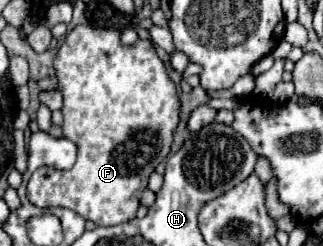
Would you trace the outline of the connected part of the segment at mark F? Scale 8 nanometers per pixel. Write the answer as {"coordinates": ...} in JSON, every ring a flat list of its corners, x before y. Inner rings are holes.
{"coordinates":[[76,25,66,35,54,57,54,71,64,95,62,133,68,141,76,143,78,159,70,171,56,171,50,167,38,169,28,181,28,199,42,209,68,207,96,225,120,225,134,219,148,177,154,165,166,159,174,141,174,131,180,123,176,83,156,55,152,41,138,39,132,45,122,45,118,29,98,29,90,25]]}

